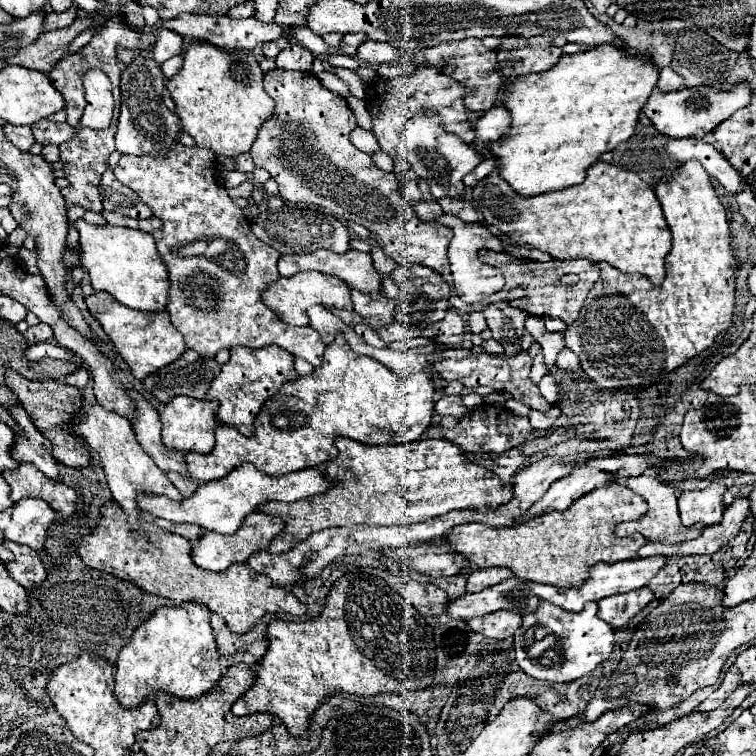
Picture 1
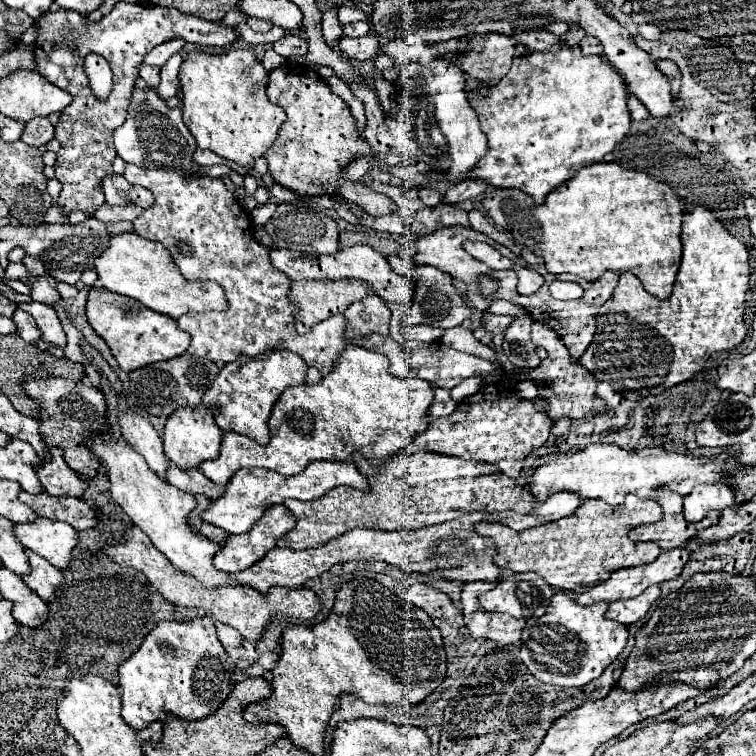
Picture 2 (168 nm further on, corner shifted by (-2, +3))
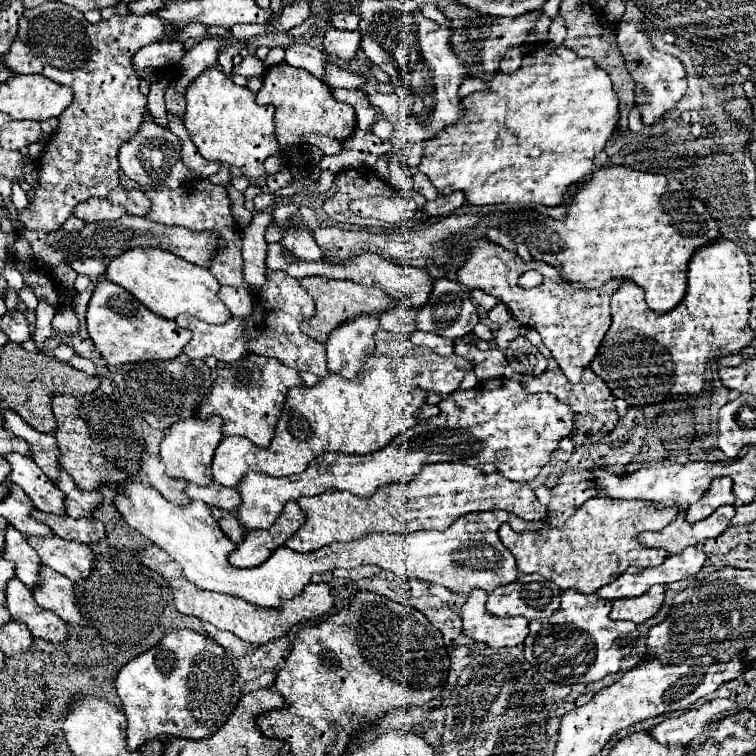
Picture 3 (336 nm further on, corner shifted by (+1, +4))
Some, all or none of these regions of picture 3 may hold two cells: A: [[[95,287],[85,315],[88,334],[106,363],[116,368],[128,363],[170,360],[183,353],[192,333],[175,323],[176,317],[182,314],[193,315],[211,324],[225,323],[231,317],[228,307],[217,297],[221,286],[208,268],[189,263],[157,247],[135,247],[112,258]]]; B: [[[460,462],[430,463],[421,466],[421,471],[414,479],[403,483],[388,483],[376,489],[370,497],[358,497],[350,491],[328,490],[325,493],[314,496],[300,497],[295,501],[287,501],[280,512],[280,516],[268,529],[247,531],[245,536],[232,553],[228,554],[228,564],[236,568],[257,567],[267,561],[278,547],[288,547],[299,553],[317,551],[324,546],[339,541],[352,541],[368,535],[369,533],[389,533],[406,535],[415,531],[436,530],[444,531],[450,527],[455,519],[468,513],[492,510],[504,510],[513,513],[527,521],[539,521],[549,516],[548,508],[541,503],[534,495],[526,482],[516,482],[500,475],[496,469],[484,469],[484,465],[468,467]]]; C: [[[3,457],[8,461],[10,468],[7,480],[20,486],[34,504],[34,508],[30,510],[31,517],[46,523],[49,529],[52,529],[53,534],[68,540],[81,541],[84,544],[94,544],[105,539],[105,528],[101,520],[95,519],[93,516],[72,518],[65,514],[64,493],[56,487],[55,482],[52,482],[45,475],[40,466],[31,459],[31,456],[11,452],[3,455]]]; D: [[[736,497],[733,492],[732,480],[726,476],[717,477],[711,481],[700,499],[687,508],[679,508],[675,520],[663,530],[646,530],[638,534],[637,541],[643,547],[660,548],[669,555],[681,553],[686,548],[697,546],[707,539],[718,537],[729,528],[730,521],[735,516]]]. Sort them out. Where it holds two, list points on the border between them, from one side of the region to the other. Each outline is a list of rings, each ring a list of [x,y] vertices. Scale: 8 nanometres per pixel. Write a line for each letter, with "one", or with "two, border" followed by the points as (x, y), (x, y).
A: two, border (102, 279), (104, 278), (119, 284), (156, 314), (174, 320)
B: two, border (297, 500), (297, 505), (304, 515), (303, 523), (285, 541), (285, 544)
C: two, border (34, 508), (40, 508), (45, 512), (64, 514)
D: two, border (734, 506), (723, 504), (708, 516), (693, 522), (684, 516), (684, 509)

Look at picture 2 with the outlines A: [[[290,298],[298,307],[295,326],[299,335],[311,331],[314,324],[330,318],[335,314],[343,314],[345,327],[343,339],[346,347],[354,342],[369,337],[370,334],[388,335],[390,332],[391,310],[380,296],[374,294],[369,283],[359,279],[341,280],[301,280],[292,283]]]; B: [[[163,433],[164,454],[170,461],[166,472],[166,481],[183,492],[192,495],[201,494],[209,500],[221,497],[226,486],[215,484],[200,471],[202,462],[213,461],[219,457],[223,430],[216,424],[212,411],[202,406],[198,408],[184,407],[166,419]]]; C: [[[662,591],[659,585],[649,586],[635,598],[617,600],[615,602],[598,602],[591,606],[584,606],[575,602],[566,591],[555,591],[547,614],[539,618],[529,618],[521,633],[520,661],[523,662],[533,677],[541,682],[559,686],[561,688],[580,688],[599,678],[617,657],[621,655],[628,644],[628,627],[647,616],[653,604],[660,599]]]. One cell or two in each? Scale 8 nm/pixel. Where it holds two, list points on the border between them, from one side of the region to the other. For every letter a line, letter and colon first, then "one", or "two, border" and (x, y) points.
A: two, border (373, 293), (353, 302), (342, 313)
B: two, border (170, 463), (185, 471), (188, 469), (199, 470)
C: two, border (609, 603), (604, 614), (610, 619), (614, 619), (626, 626)

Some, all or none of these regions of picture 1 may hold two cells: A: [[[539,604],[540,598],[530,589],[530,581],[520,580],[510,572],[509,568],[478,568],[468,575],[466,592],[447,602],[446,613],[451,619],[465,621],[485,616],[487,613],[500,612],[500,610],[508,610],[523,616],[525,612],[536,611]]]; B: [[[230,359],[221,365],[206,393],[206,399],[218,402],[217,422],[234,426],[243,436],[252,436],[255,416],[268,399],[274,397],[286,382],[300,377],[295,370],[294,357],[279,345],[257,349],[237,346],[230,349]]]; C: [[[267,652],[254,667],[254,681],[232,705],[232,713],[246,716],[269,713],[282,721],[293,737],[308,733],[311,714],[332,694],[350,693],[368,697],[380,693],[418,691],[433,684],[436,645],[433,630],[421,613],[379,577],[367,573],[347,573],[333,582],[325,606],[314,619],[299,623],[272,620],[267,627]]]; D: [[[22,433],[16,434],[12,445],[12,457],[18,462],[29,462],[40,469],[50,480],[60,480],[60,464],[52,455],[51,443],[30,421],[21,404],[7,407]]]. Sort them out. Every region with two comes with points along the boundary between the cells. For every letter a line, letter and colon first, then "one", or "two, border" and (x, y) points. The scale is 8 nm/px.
A: two, border (513, 576), (502, 579), (495, 584), (490, 584), (475, 592), (466, 592)
B: one
C: one
D: one

